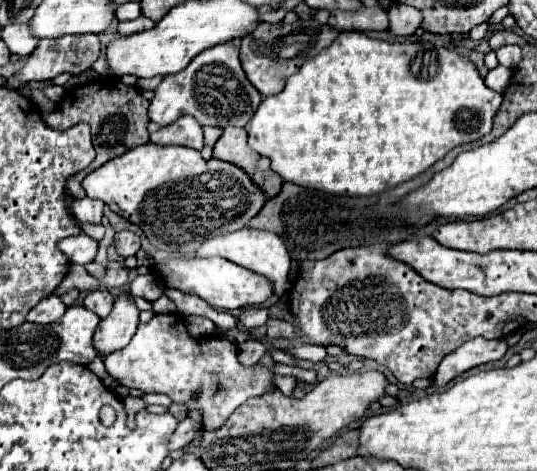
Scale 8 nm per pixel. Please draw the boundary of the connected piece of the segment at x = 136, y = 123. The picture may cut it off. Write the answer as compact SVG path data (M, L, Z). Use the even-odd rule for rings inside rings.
M96 78L86 82L84 86L76 86L70 88L66 92L66 96L60 100L58 110L42 114L42 120L56 130L66 130L78 122L88 122L92 128L92 140L94 140L94 148L96 148L96 158L94 162L84 168L82 172L70 176L70 180L66 180L66 188L74 198L82 198L86 196L84 188L82 188L82 180L86 174L90 174L92 170L100 168L102 164L106 164L108 160L122 156L126 150L148 144L148 100L134 88L134 86L126 86L120 78Z

